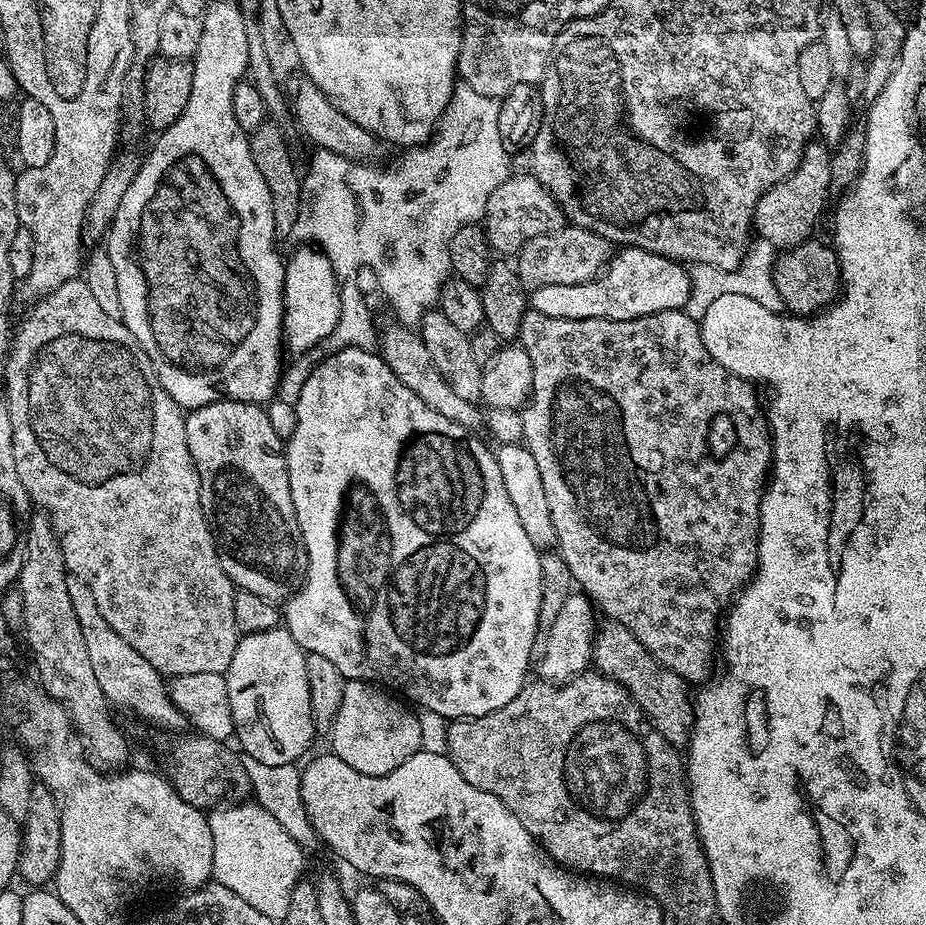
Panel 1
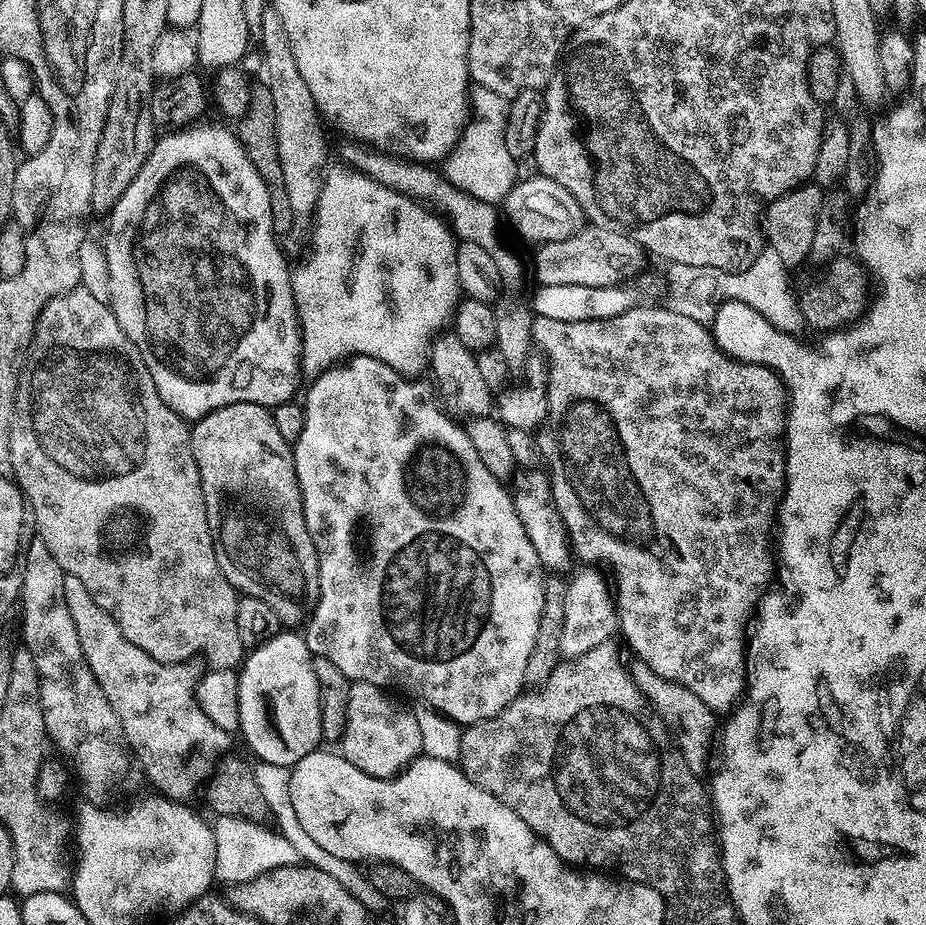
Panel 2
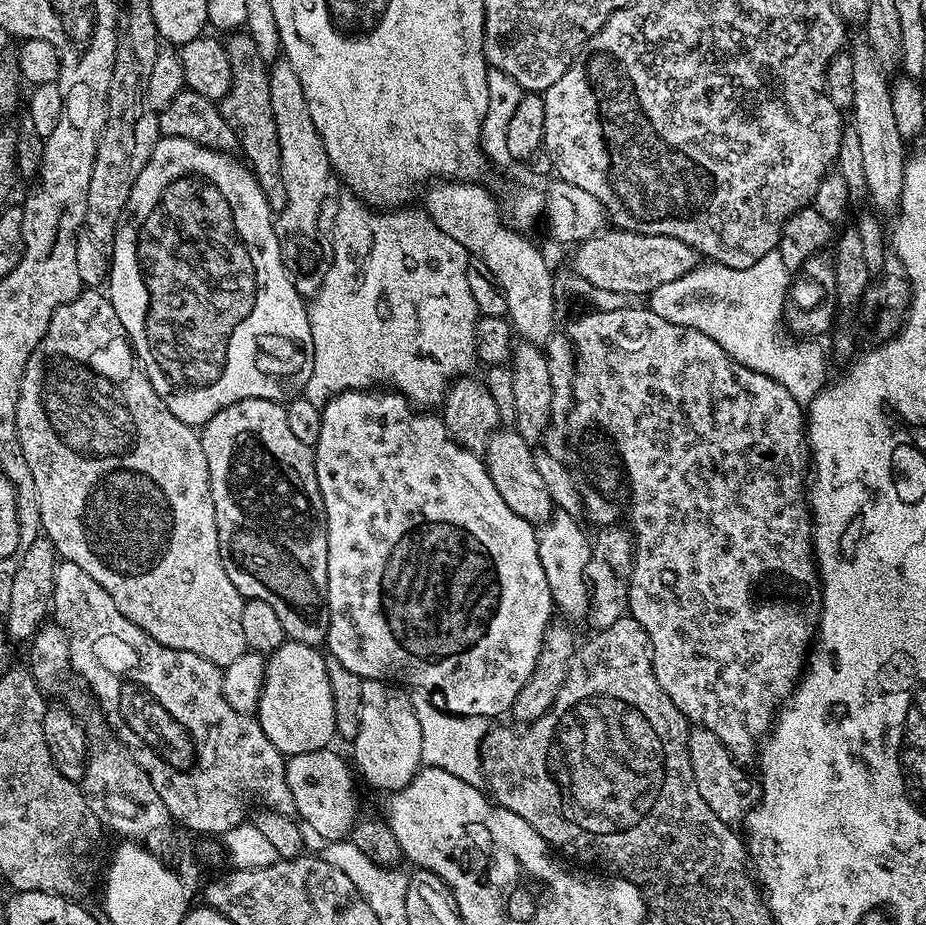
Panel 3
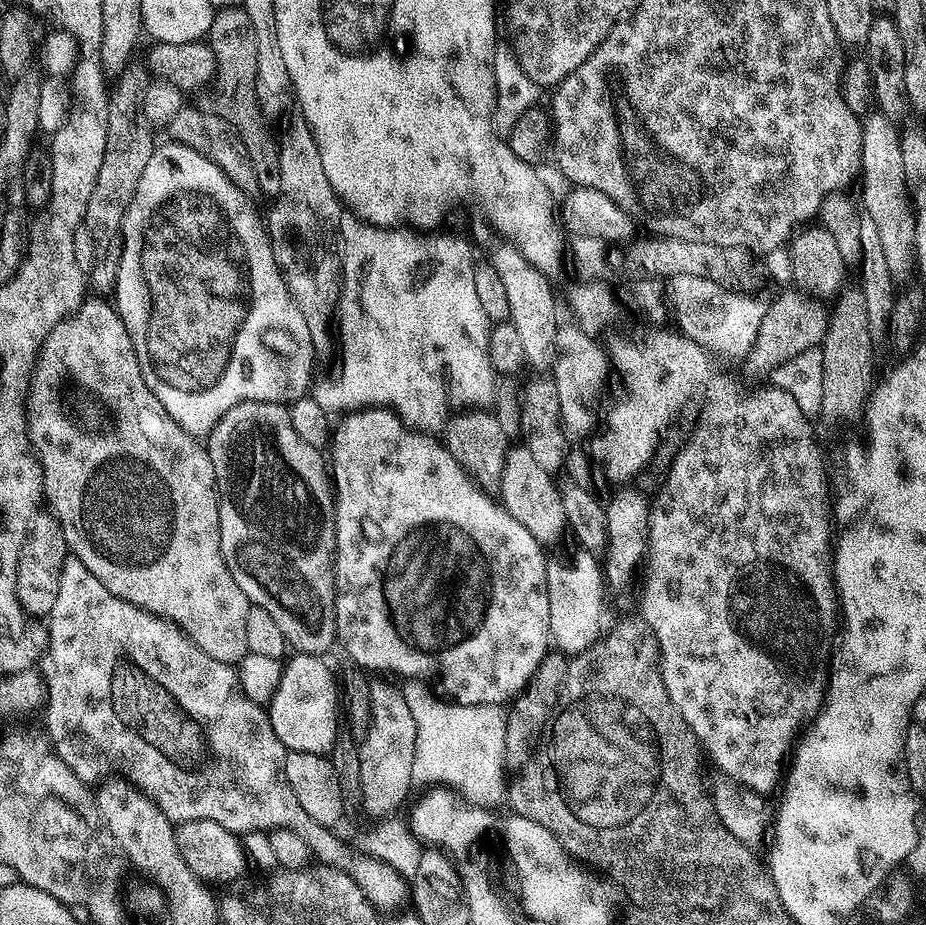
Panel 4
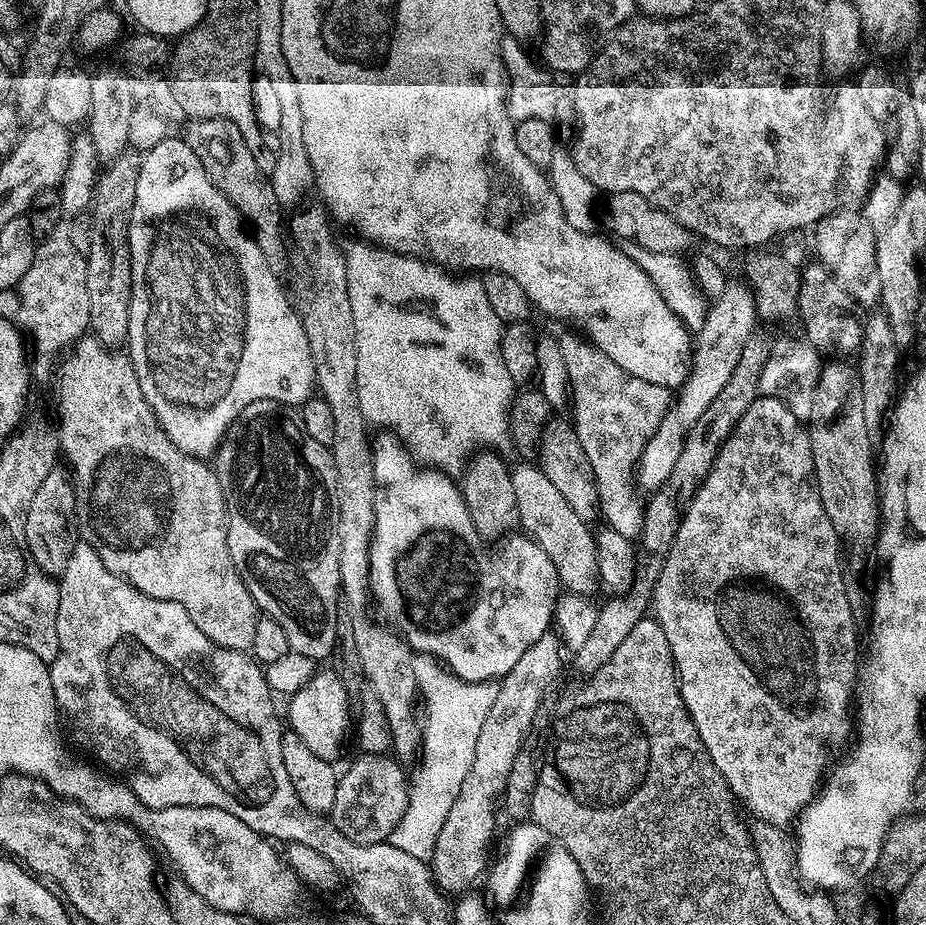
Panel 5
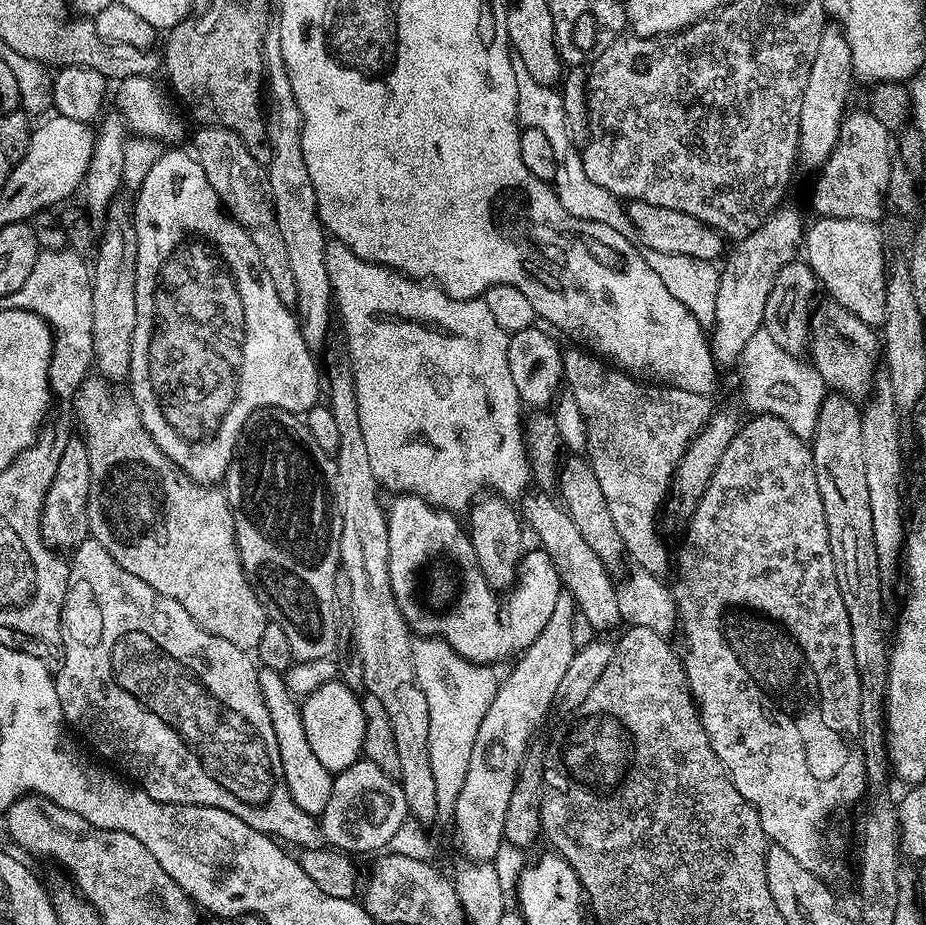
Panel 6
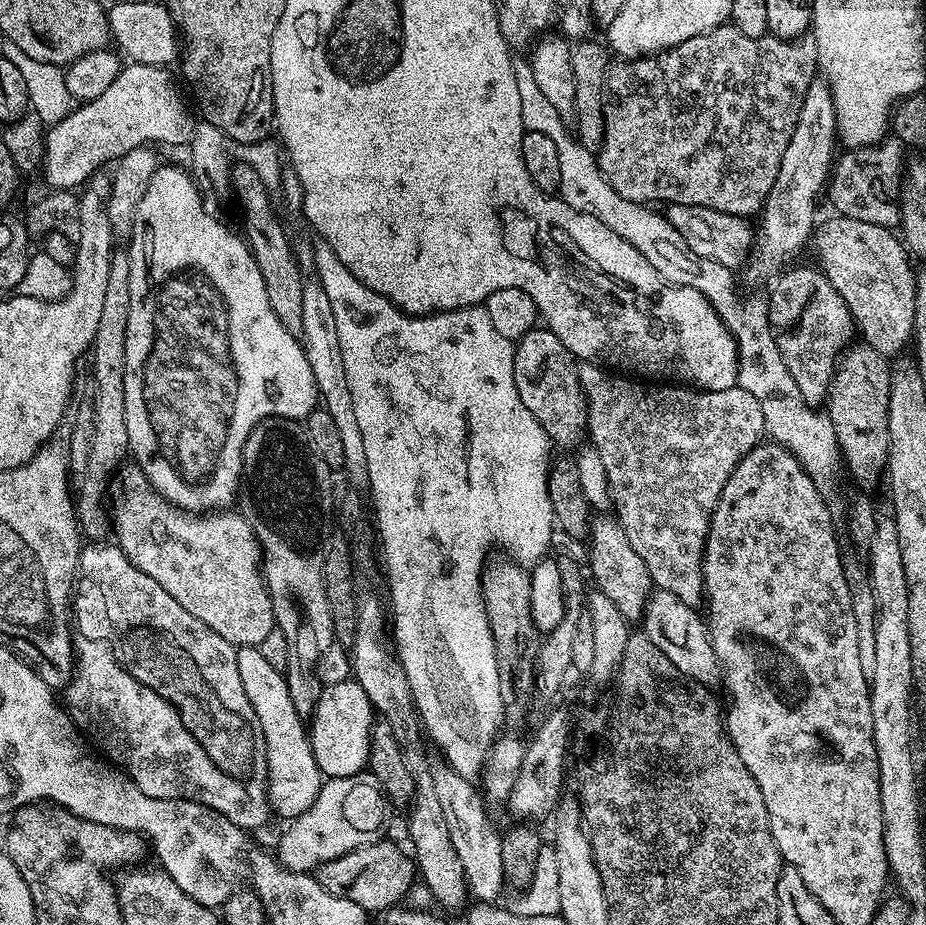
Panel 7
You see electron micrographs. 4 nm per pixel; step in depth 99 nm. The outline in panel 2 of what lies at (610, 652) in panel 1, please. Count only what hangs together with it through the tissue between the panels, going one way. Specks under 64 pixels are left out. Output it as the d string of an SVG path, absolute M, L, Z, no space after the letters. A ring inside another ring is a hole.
M639 662L633 663L630 668L632 677L642 690L648 703L658 715L660 721L668 727L668 731L680 753L684 756L686 766L694 773L703 773L703 768L708 764L708 751L712 748L712 739L718 736L718 716L698 698L698 694L690 694L684 686L678 686L673 680L666 680L654 674L650 666Z

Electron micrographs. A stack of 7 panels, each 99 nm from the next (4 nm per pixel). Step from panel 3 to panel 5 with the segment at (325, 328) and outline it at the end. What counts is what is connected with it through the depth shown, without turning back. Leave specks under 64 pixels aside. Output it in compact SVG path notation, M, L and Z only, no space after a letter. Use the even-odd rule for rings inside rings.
M363 238L351 239L348 241L345 239L342 247L346 258L350 310L354 313L354 334L358 342L358 406L362 406L362 414L369 425L393 432L408 447L408 451L416 457L417 461L433 468L439 468L440 471L447 472L453 478L459 477L478 446L496 450L501 447L500 443L508 440L508 409L512 407L514 395L514 382L502 362L502 346L500 345L502 321L490 307L490 301L486 298L484 281L472 274L457 275L460 277L455 280L452 277L455 275L449 269L441 268L440 265L433 264L431 260L419 260L416 256L403 256L380 248L376 244L370 244Z

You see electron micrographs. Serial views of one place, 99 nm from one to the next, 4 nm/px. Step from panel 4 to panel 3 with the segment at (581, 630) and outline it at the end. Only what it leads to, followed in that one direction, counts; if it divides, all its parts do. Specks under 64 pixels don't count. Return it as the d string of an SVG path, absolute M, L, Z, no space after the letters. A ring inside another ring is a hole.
M553 511L548 520L539 525L536 541L538 558L542 561L542 570L546 570L546 582L550 585L550 594L555 611L569 622L584 620L590 607L588 580L584 577L586 562L590 562L592 541L589 533L580 529L580 520L570 513Z

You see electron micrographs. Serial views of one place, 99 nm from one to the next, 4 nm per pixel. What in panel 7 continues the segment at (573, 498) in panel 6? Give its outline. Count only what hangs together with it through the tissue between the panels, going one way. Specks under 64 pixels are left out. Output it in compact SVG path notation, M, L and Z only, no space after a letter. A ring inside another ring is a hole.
M598 514L592 519L586 541L588 547L588 564L590 576L597 580L598 590L618 606L622 618L629 622L639 621L644 615L644 607L648 597L654 591L650 578L650 570L646 570L646 562L638 558L634 546L630 546L630 538L626 538L626 530L622 530L619 520L608 514ZM592 567L592 572L591 568Z

